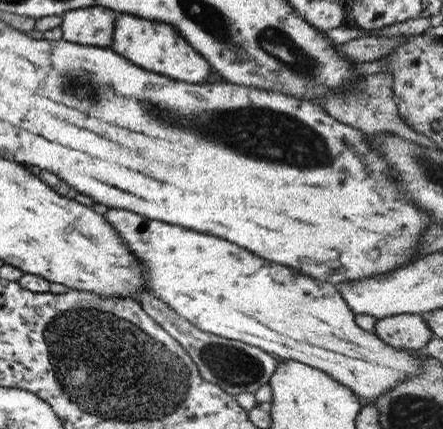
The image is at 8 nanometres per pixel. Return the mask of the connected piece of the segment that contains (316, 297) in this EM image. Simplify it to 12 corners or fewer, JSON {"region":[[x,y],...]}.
{"region":[[126,209],[149,292],[370,402],[422,370],[329,283]]}

